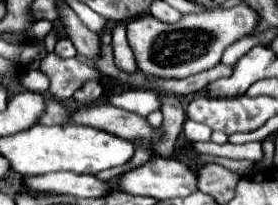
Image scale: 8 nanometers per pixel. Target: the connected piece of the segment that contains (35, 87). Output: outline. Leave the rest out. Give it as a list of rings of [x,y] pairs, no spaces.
[[[27,70],[22,74],[22,85],[30,91],[42,93],[49,88],[50,81],[40,70]]]

